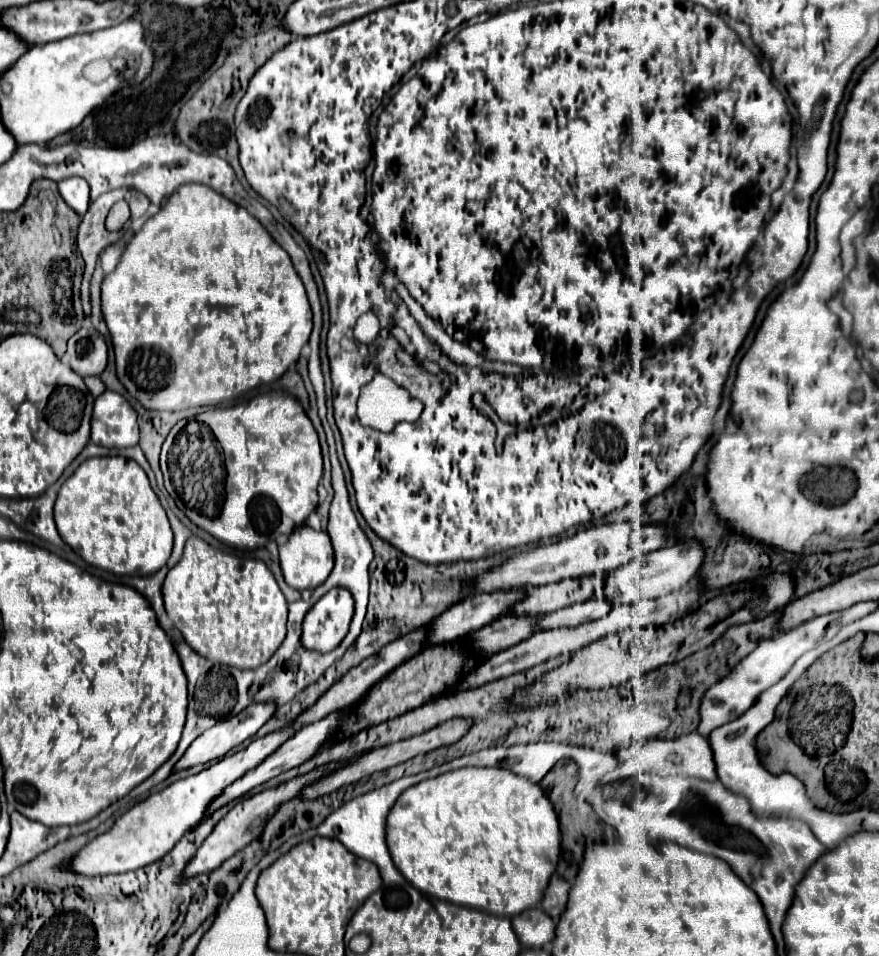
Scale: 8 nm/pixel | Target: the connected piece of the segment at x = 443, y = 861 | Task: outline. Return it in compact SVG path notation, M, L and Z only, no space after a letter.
M467 766L411 786L387 816L385 840L403 878L425 896L495 916L517 916L541 902L559 856L559 820L539 784L503 768Z

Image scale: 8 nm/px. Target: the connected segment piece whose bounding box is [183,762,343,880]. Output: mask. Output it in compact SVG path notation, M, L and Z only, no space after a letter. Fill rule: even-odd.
M341 762L327 764L327 766L323 766L323 768L317 768L317 770L309 772L309 774L305 774L305 776L299 776L299 778L295 778L295 780L289 780L289 782L277 786L277 788L271 788L271 790L265 790L265 792L261 792L261 794L255 794L255 796L251 796L251 798L247 798L247 800L241 800L233 810L229 810L229 814L217 824L217 828L215 828L215 830L209 834L209 838L201 844L201 848L197 850L197 854L187 862L187 868L183 870L183 880L219 868L219 864L223 864L227 858L231 858L235 852L239 852L239 850L245 848L251 840L255 840L255 838L263 832L263 826L267 824L267 820L277 812L277 808L279 808L283 802L287 802L287 800L299 796L299 788L311 784L313 780L321 778L323 774L327 774L327 772L331 772L331 770L339 768L339 766L343 766L343 764L341 764Z

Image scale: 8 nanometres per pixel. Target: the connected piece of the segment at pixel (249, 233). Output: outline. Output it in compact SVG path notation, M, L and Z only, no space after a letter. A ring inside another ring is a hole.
M187 184L177 188L165 206L149 218L143 228L133 236L133 240L127 244L115 272L107 274L101 286L101 308L107 322L107 328L111 332L111 342L115 348L115 360L117 360L117 376L121 384L127 388L127 392L139 400L145 408L151 410L187 410L193 406L213 406L223 400L231 400L241 396L243 392L257 388L261 384L275 382L281 378L291 364L295 364L301 356L301 348L309 342L309 334L313 328L313 314L311 306L303 288L301 278L297 276L289 254L271 238L271 234L261 226L257 218L253 218L245 208L237 206L235 202L227 200L213 188L207 188L203 184Z

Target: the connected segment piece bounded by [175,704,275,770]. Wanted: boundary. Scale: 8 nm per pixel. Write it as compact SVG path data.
M251 704L239 712L239 716L215 724L189 746L175 770L191 768L225 756L231 748L253 736L273 716L273 712L275 704Z

